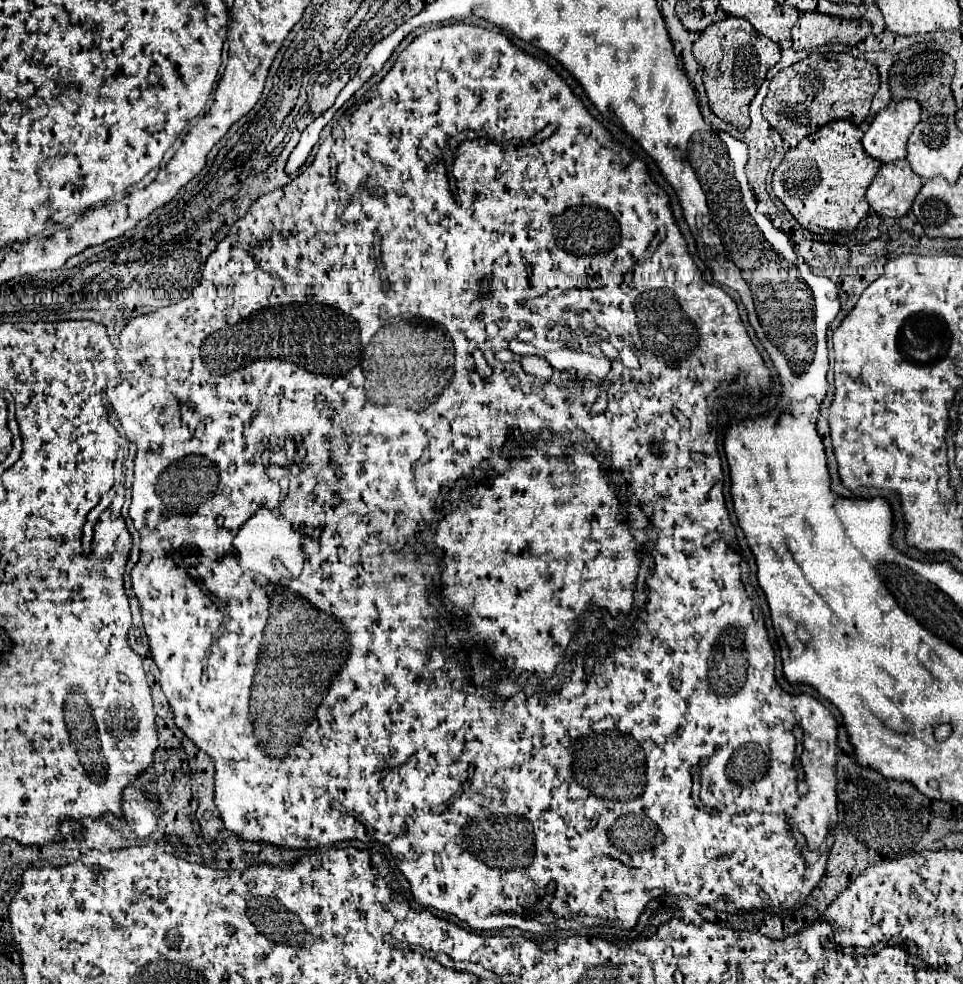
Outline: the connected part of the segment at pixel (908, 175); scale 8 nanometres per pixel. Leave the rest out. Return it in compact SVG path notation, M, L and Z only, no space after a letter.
M907 159L885 163L867 189L871 209L885 217L903 217L917 197L923 181L913 173Z

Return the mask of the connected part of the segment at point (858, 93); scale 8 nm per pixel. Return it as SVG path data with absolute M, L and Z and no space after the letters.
M813 53L795 65L779 71L769 85L763 103L763 117L789 147L815 133L835 119L849 119L861 125L869 113L873 95L879 89L879 73L873 63L847 53Z

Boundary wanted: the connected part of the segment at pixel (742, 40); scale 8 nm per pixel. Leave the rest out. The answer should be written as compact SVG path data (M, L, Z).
M727 17L725 21L719 21L719 25L711 25L699 35L699 39L693 43L693 55L703 67L703 83L711 111L725 123L745 131L751 123L749 103L759 91L759 85L765 81L767 71L781 59L779 45L755 31L751 23Z

